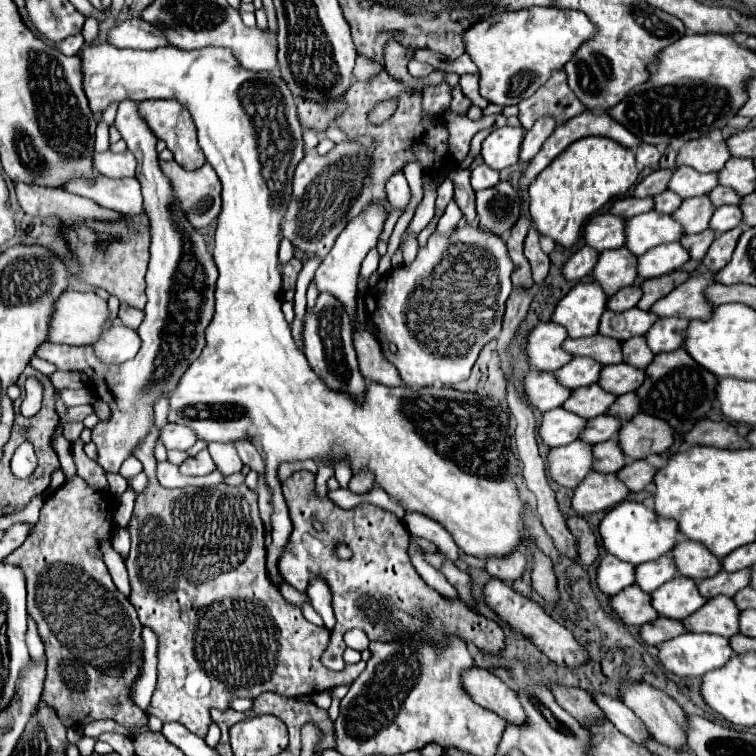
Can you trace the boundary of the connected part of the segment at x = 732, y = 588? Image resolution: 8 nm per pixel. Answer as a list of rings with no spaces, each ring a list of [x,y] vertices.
[[[750,568],[746,570],[738,570],[738,572],[718,572],[712,578],[706,578],[698,584],[698,590],[702,592],[704,598],[714,598],[718,594],[726,594],[726,596],[734,596],[738,590],[746,588],[750,584]]]

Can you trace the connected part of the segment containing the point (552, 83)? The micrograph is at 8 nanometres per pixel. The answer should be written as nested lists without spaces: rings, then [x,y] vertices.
[[[564,70],[552,72],[548,82],[534,96],[522,100],[518,108],[520,108],[518,120],[522,122],[524,130],[530,130],[534,122],[542,116],[550,116],[558,122],[566,122],[574,116],[580,116],[586,110],[586,106],[568,88]]]

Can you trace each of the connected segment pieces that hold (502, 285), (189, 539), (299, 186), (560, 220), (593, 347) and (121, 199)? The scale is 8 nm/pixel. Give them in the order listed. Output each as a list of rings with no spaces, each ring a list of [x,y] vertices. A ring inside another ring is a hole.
[[[466,226],[458,228],[450,238],[438,234],[430,236],[428,244],[418,252],[410,266],[392,268],[374,288],[370,288],[366,294],[368,316],[376,324],[384,356],[396,366],[406,386],[450,386],[470,376],[478,352],[502,330],[504,304],[512,290],[510,272],[512,264],[504,240],[490,236],[490,232]],[[386,342],[394,342],[398,346],[396,356],[386,350]]]
[[[152,426],[150,434],[142,440],[142,444],[134,451],[134,456],[139,460],[146,460],[144,464],[144,472],[148,476],[148,486],[144,492],[140,492],[136,496],[136,506],[134,506],[134,518],[128,524],[130,536],[132,536],[132,550],[126,558],[126,568],[130,574],[130,602],[138,612],[138,618],[144,626],[152,628],[158,636],[158,684],[150,702],[150,716],[160,718],[162,722],[180,722],[184,724],[190,732],[194,732],[196,736],[204,738],[208,724],[212,722],[210,718],[210,710],[212,708],[228,708],[230,700],[234,698],[256,698],[262,692],[278,692],[284,696],[298,696],[298,694],[318,694],[336,686],[350,686],[364,670],[364,662],[360,660],[358,664],[346,666],[342,672],[332,672],[328,668],[324,668],[320,664],[320,656],[328,646],[328,630],[310,624],[300,608],[292,606],[282,594],[280,588],[270,580],[268,570],[264,566],[264,558],[266,558],[266,548],[264,548],[264,526],[262,520],[258,516],[258,504],[256,504],[256,492],[252,492],[250,488],[242,486],[228,486],[228,484],[218,484],[218,486],[210,486],[210,488],[196,488],[196,486],[186,486],[186,488],[162,488],[158,478],[156,478],[156,458],[154,458],[154,446],[158,440],[158,428]]]
[[[382,70],[378,76],[374,76],[370,82],[354,82],[350,86],[350,90],[346,92],[346,110],[342,114],[336,116],[334,124],[350,138],[348,142],[336,144],[326,156],[318,156],[314,152],[306,152],[306,156],[300,160],[300,164],[296,166],[294,172],[294,192],[288,204],[288,210],[282,218],[282,236],[288,238],[298,250],[306,252],[308,256],[316,256],[316,258],[324,258],[330,248],[334,246],[336,236],[346,228],[348,220],[354,220],[358,214],[362,214],[370,204],[386,204],[386,182],[390,176],[394,176],[396,172],[402,172],[406,164],[410,162],[420,162],[424,172],[432,170],[432,162],[434,162],[434,172],[442,170],[442,164],[446,164],[448,158],[448,122],[444,118],[444,114],[428,114],[422,108],[422,92],[410,90],[404,82],[398,82],[396,78],[392,80],[390,74],[386,70]],[[386,98],[400,98],[400,108],[396,110],[396,114],[380,124],[374,126],[368,122],[368,110]],[[360,136],[372,136],[374,144],[372,146],[362,146],[356,142],[356,138]]]
[[[582,138],[570,144],[542,174],[528,186],[530,216],[542,236],[552,238],[564,248],[578,244],[584,224],[592,214],[606,206],[612,198],[624,196],[638,178],[634,152],[622,148],[610,138]]]
[[[590,336],[590,338],[568,338],[564,342],[564,348],[570,350],[574,356],[590,356],[604,366],[608,364],[620,364],[624,360],[622,354],[622,342],[610,336]]]
[[[98,174],[94,178],[74,176],[62,188],[68,192],[74,192],[78,196],[90,198],[96,204],[116,210],[116,212],[122,212],[122,214],[144,212],[140,184],[136,178],[114,180],[114,178],[106,178],[102,174]]]

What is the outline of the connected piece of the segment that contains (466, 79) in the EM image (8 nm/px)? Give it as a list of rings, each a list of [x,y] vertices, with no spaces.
[[[470,74],[460,76],[460,88],[462,88],[464,96],[470,98],[470,102],[472,102],[474,106],[478,106],[478,108],[482,108],[482,110],[488,106],[488,100],[482,98],[480,92],[478,92],[478,76],[476,76],[476,74],[474,74],[474,76],[470,76]]]

